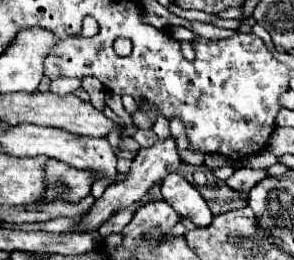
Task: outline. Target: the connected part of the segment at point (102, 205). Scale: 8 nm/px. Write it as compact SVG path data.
M169 138L169 140L159 140L155 146L151 148L145 148L145 150L139 150L137 158L133 160L131 164L131 170L127 174L125 180L117 182L117 184L111 184L105 194L95 202L95 206L91 208L91 212L73 228L77 232L83 232L83 230L97 230L109 216L113 216L117 210L123 210L135 202L139 202L147 192L149 188L153 186L153 182L161 182L165 176L169 176L171 172L177 172L177 168L181 166L183 162L179 160L179 154L177 154L177 146L175 146L175 140Z

